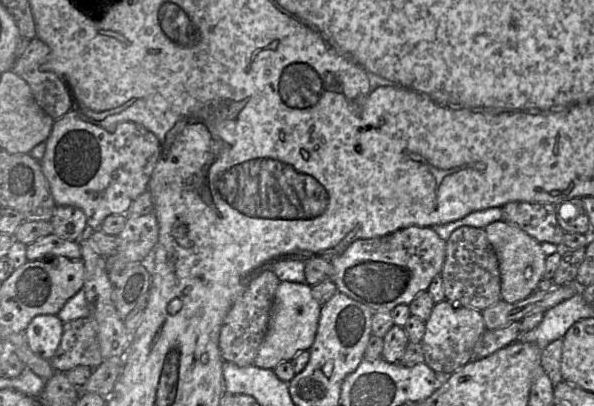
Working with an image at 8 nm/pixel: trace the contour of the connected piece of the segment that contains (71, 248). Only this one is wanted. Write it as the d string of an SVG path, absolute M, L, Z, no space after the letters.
M49 234L27 245L27 260L41 260L49 257L64 256L71 260L81 259L81 248L77 241Z

